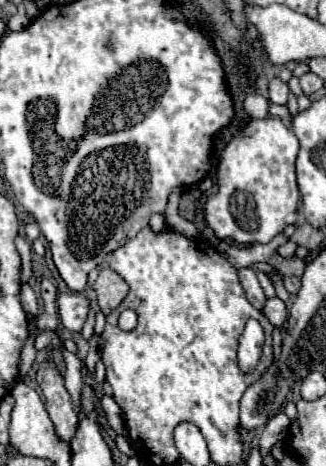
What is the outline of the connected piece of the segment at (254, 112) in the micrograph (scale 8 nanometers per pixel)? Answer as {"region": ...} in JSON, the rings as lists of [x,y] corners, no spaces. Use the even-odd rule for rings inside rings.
{"region":[[[247,94],[247,98],[245,98],[245,112],[251,118],[267,118],[269,116],[267,108],[269,108],[269,102],[263,96]]]}

